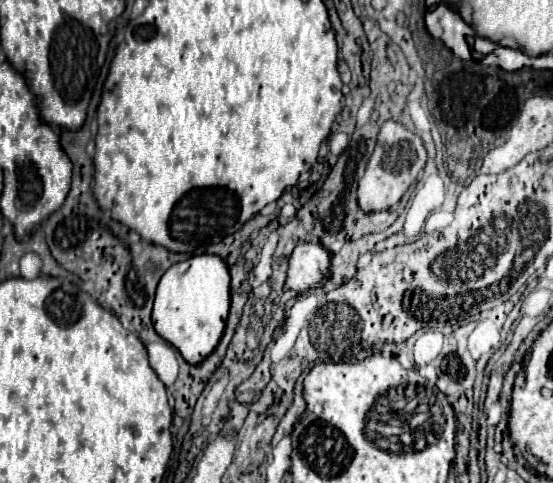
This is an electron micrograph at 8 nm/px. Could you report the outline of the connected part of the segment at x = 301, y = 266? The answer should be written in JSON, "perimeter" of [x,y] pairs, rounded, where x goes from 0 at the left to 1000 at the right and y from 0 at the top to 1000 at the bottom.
{"perimeter":[[[552,501],[537,505],[519,559],[515,592],[533,605],[552,605],[559,596],[577,596],[599,576],[599,526],[584,505]]]}

